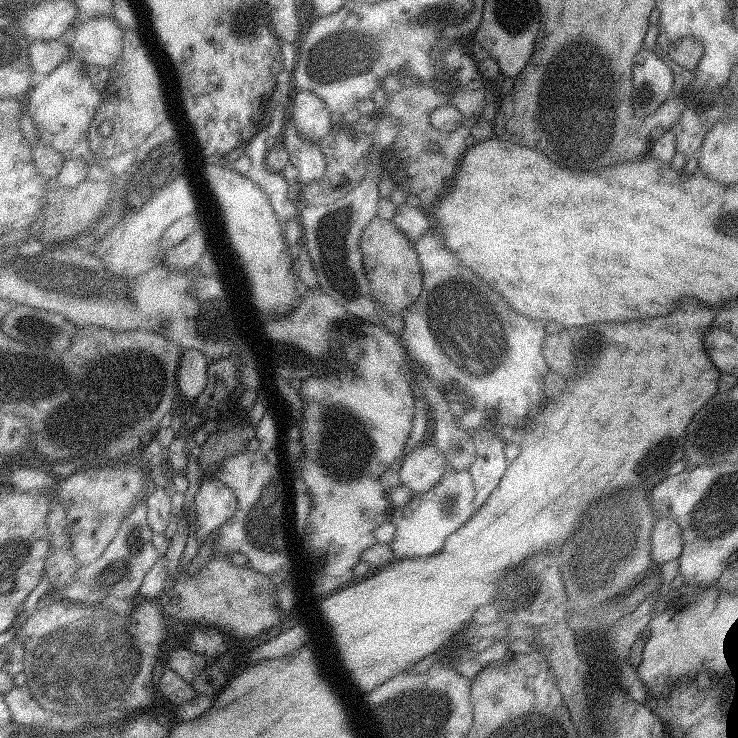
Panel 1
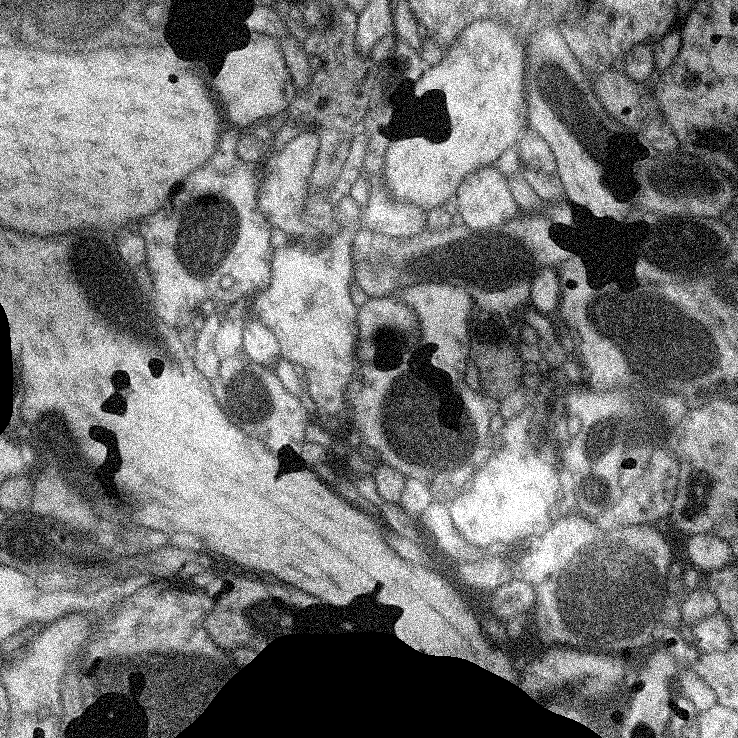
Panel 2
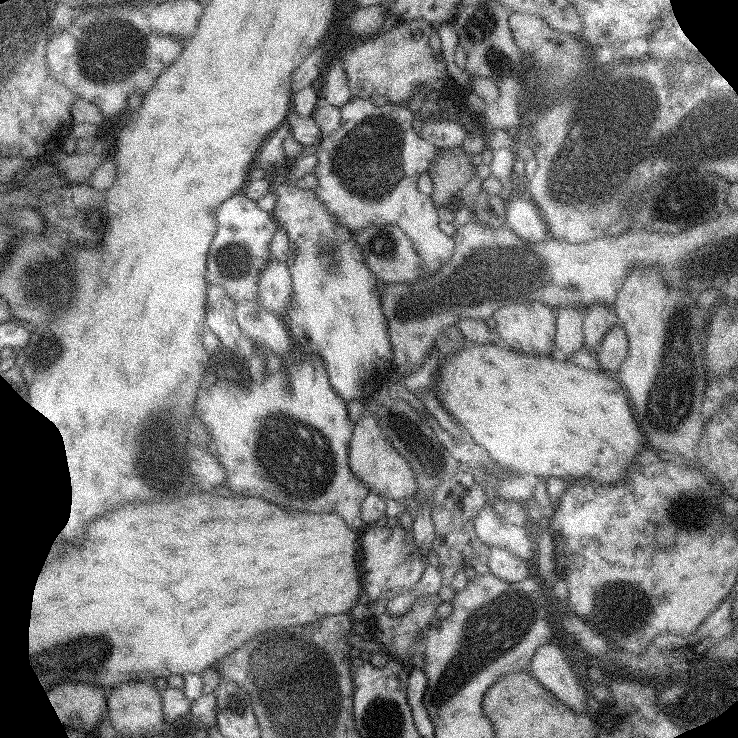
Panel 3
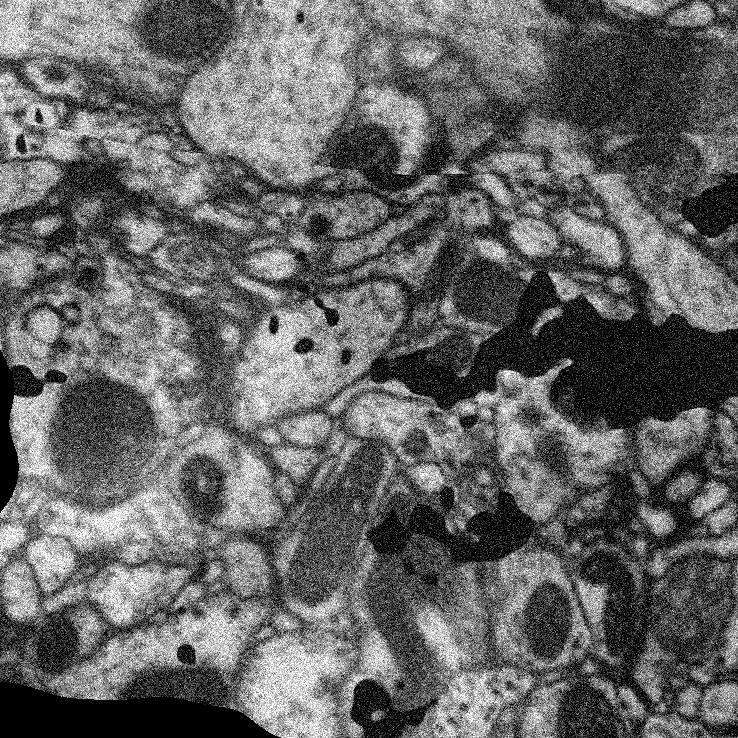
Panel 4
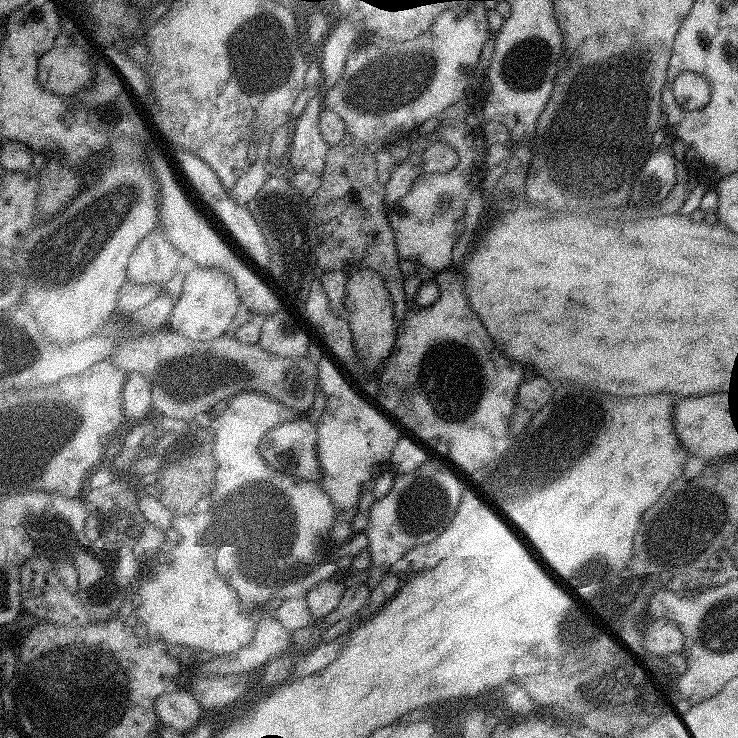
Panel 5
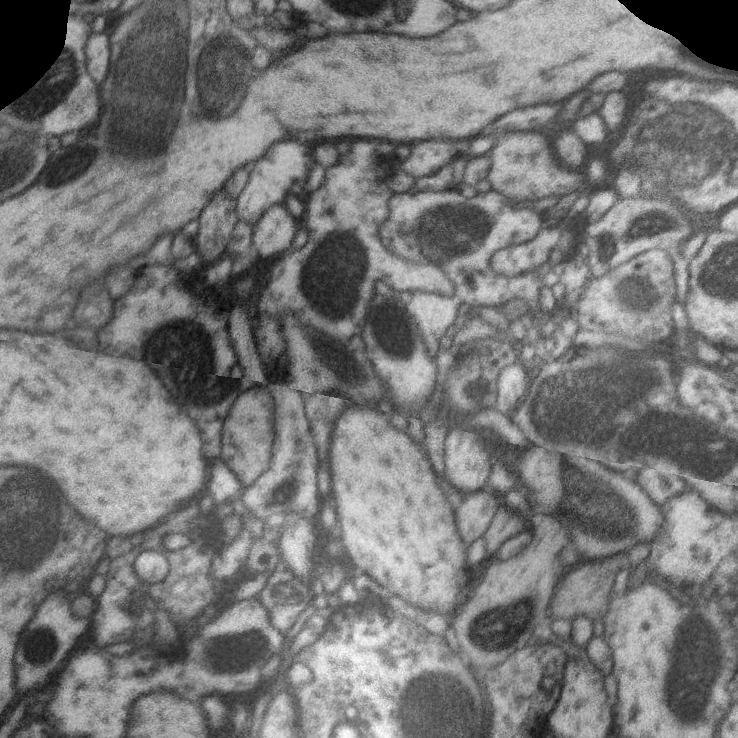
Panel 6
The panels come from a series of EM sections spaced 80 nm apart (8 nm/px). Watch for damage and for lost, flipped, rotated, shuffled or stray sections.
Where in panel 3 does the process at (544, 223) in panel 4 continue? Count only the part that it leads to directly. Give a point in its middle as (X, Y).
(273, 290)

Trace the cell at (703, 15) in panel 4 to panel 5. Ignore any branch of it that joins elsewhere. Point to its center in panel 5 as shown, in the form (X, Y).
(661, 640)

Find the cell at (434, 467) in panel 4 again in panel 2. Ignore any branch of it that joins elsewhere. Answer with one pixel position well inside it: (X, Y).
(543, 290)

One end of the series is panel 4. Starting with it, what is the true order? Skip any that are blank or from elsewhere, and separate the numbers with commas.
4, 6, 1, 3, 2, 5

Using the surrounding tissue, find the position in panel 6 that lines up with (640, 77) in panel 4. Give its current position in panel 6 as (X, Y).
(141, 102)

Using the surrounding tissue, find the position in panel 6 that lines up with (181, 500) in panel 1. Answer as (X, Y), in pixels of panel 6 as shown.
(548, 278)

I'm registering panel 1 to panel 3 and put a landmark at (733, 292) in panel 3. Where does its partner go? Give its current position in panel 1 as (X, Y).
(40, 237)

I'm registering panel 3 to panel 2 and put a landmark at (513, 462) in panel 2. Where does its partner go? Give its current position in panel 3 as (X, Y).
(420, 94)

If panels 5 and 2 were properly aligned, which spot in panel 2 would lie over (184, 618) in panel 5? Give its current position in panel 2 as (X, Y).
(515, 507)

